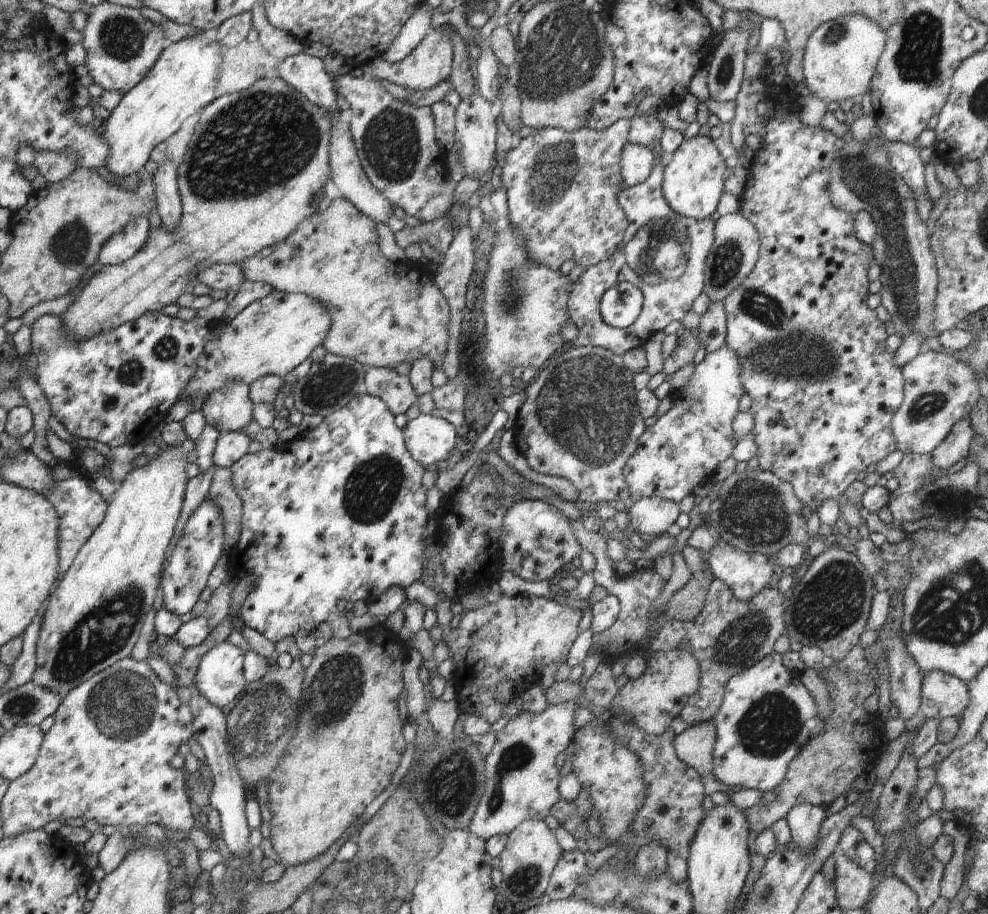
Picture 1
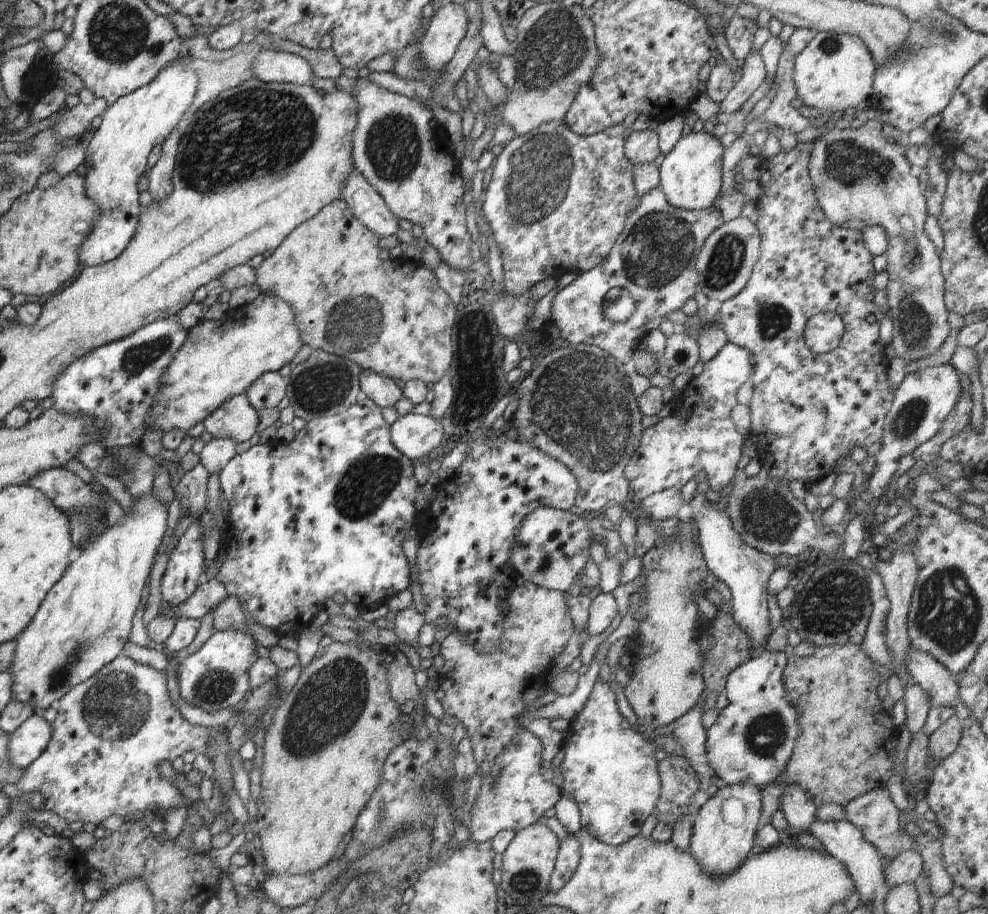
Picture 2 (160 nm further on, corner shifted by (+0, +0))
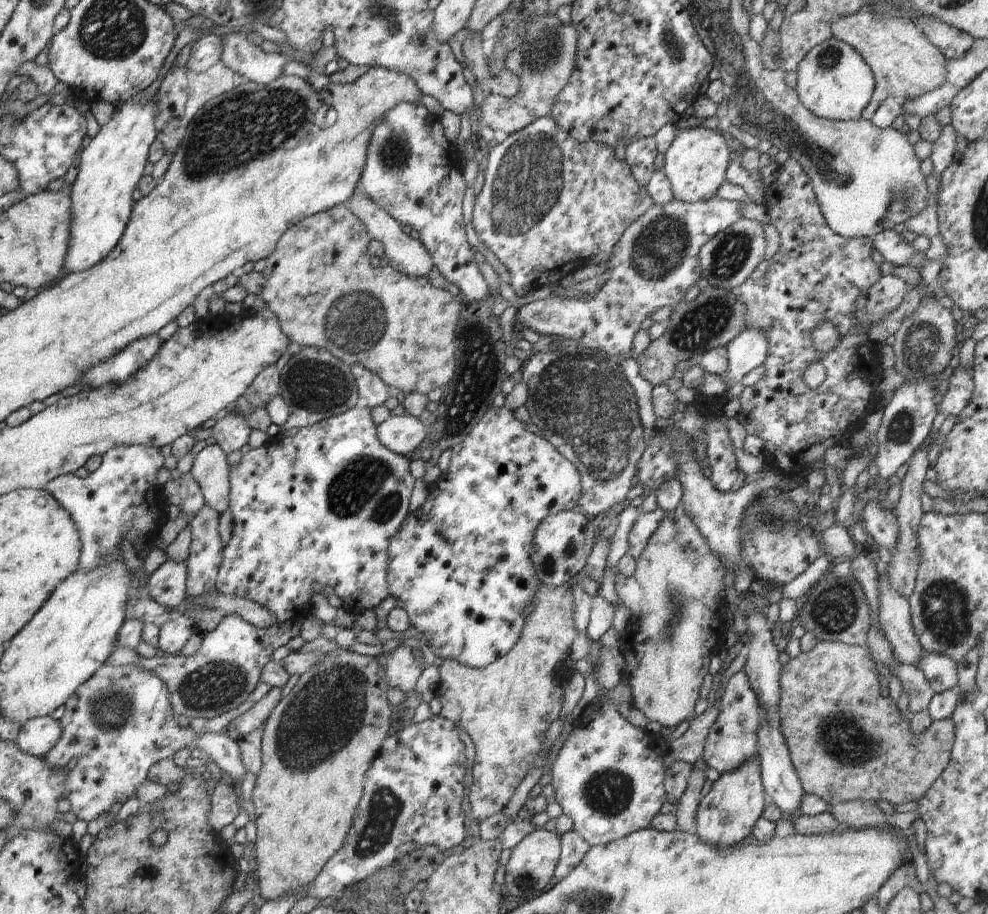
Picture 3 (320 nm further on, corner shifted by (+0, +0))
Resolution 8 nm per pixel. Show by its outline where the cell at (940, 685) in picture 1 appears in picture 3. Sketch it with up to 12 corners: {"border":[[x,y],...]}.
{"border":[[880,569],[880,625],[903,665],[920,668],[924,648],[908,600]]}

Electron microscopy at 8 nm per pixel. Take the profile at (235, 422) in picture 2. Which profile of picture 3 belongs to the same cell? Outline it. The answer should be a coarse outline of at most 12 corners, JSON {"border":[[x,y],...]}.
{"border":[[234,410],[212,427],[227,456],[246,446],[252,428]]}

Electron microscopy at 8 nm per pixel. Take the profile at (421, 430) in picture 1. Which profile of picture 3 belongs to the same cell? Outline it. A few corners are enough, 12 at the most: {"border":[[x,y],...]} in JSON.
{"border":[[414,416],[378,425],[378,441],[400,456],[416,452],[428,426]]}

